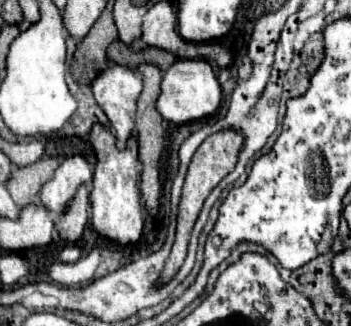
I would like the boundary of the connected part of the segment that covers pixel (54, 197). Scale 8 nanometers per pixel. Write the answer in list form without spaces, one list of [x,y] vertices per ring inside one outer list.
[[[82,156],[66,158],[54,172],[54,176],[42,186],[40,200],[46,210],[62,214],[68,200],[74,198],[80,184],[92,182],[92,168]]]

